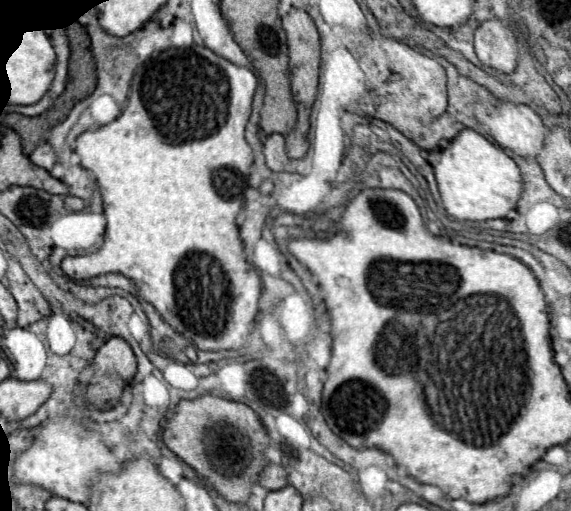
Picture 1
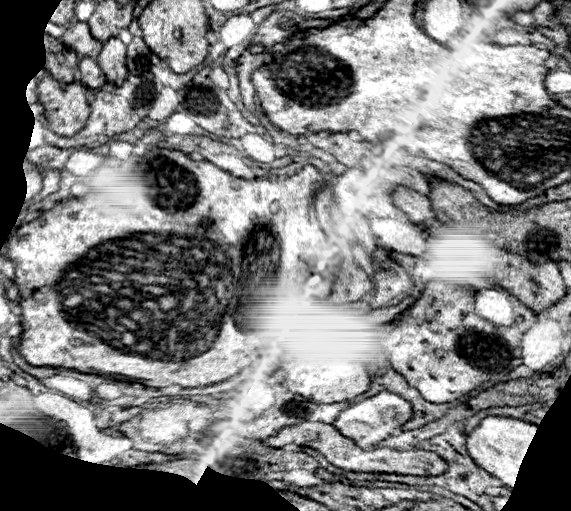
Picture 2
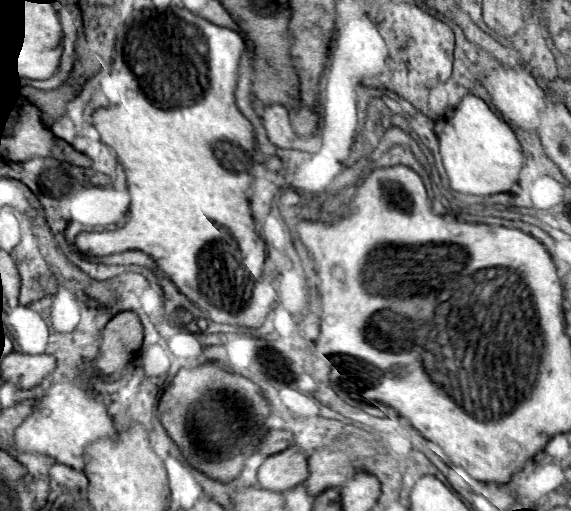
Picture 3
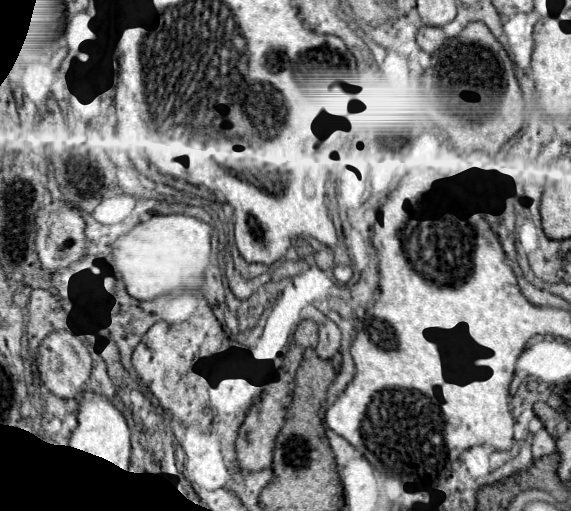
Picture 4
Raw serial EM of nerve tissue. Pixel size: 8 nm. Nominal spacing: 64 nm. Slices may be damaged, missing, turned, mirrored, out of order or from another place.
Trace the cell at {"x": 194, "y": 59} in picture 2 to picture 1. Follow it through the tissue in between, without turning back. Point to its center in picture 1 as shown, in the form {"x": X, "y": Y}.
{"x": 227, "y": 443}

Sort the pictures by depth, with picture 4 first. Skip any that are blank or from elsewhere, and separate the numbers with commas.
4, 3, 1, 2

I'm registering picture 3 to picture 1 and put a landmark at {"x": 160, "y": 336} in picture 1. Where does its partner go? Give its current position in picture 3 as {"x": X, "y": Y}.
{"x": 173, "y": 306}

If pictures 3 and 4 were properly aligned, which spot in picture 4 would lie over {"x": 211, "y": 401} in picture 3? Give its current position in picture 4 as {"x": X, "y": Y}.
{"x": 472, "y": 107}

